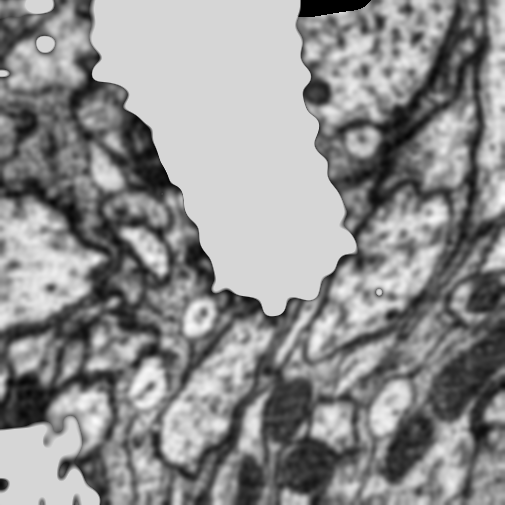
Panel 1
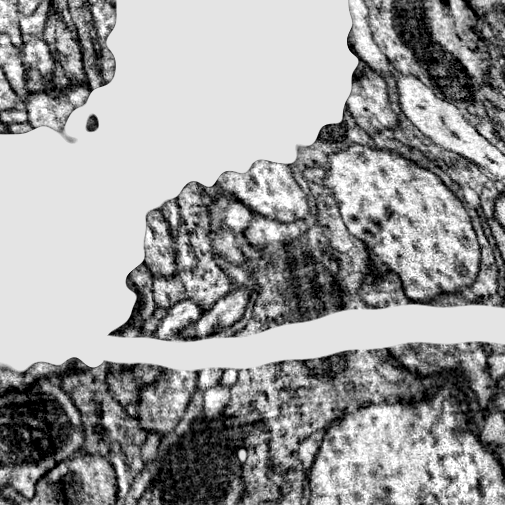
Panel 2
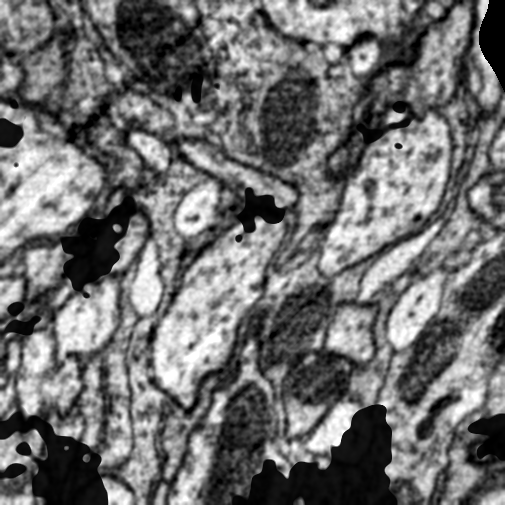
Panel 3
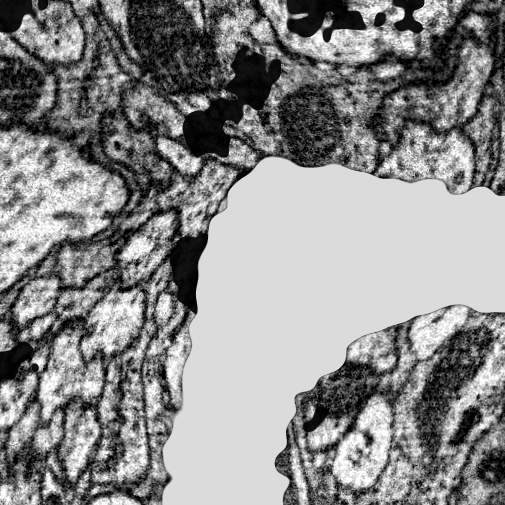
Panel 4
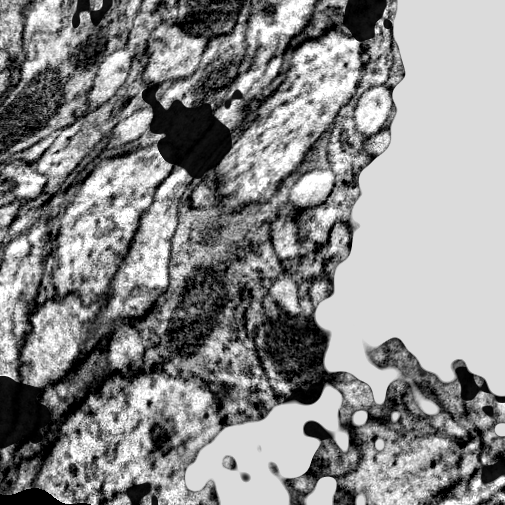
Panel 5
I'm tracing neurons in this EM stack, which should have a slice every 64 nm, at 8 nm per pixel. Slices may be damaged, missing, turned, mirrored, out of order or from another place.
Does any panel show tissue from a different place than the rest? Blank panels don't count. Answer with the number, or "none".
none

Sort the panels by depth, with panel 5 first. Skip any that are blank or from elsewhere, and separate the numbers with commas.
5, 1, 3, 4, 2

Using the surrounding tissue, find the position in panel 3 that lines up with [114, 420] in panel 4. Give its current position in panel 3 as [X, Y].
[99, 407]

